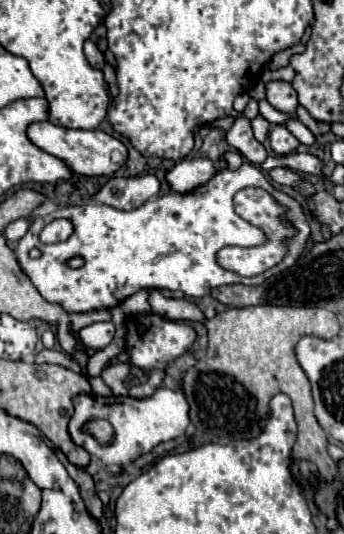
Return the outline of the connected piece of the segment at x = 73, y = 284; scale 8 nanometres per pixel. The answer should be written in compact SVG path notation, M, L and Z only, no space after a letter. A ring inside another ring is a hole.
M244 161L236 171L216 171L210 181L190 193L166 193L162 197L146 201L132 211L120 211L91 199L82 199L77 204L59 206L48 212L46 203L47 200L32 212L32 225L28 233L18 241L16 257L22 271L30 277L38 293L46 301L60 303L70 313L86 313L98 307L114 307L140 289L168 289L182 291L188 297L204 297L210 293L210 289L220 285L260 285L292 267L300 259L306 243L310 241L310 225L304 207L294 197L274 189L262 169L248 161ZM244 187L262 187L272 195L278 195L278 203L290 209L290 219L300 233L296 235L298 239L290 243L290 253L276 267L264 271L258 277L236 275L222 269L216 261L216 253L222 247L254 247L266 241L264 233L258 227L250 225L234 211L232 199L236 191ZM57 218L70 219L74 225L74 233L60 245L42 245L38 241L38 233L46 223ZM34 247L42 251L38 259L28 257L28 251ZM72 257L82 257L84 265L80 269L72 269L68 265Z

